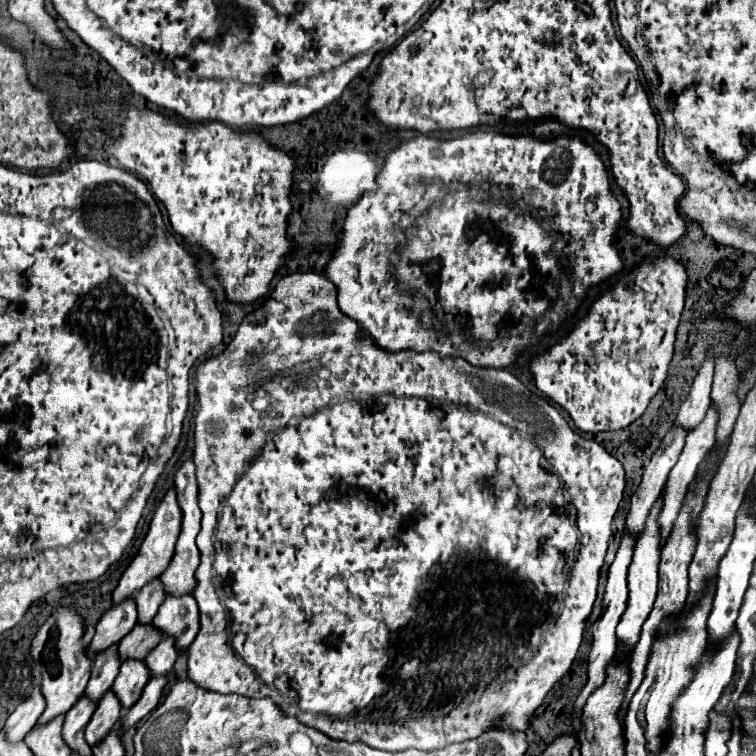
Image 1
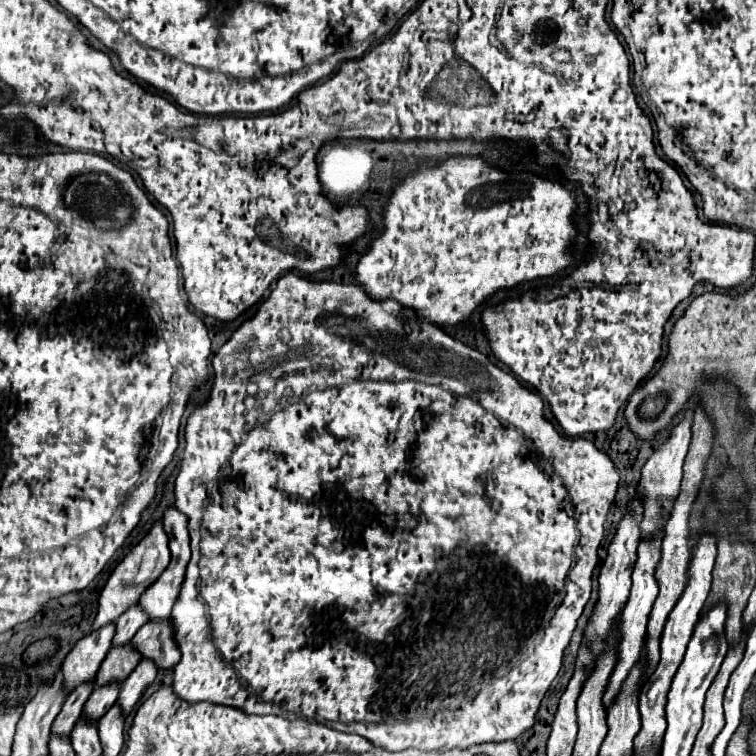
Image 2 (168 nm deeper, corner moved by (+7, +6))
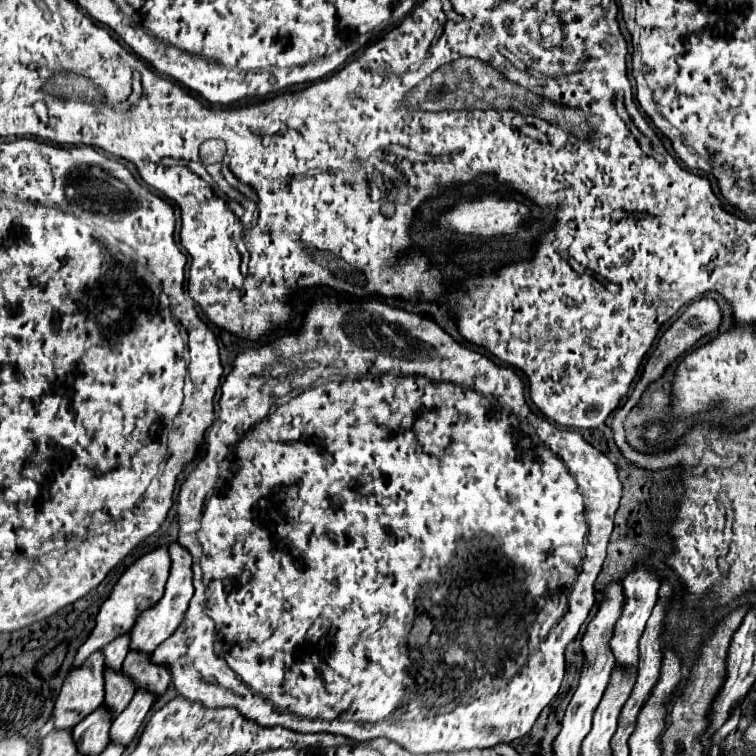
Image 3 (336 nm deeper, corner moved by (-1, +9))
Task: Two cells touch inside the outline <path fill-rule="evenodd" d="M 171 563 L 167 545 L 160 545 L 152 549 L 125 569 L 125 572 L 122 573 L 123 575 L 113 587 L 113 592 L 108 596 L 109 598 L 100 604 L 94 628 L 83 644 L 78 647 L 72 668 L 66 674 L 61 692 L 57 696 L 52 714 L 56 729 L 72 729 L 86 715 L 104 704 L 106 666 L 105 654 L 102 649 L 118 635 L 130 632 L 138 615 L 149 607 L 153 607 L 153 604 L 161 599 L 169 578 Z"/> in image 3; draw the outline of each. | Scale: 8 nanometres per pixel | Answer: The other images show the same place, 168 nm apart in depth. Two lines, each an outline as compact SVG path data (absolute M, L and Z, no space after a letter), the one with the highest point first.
M160 545L139 557L125 569L125 572L122 573L123 575L121 575L119 581L113 587L113 592L108 596L109 598L100 604L94 628L83 644L78 647L72 668L80 667L91 653L104 649L107 644L111 643L112 639L133 629L138 615L149 609L149 607L153 607L153 604L157 603L163 596L170 574L171 563L168 546Z
M102 650L91 653L80 667L70 668L66 678L64 678L64 683L59 696L57 696L52 714L56 729L72 729L86 715L95 711L101 704L104 704L105 669L105 654Z

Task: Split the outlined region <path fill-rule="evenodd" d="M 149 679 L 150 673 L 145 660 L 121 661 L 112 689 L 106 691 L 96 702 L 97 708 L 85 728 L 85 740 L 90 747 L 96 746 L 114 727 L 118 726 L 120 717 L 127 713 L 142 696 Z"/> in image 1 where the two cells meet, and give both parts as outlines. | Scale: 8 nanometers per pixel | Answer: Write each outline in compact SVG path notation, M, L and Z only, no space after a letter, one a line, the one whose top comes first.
M128 659L121 661L119 673L113 680L112 691L120 700L122 713L125 714L136 704L142 691L149 682L150 673L145 660Z
M111 689L106 691L96 703L97 708L85 728L85 740L90 747L96 746L114 727L117 727L120 717L124 715L120 700L117 699L116 693Z

